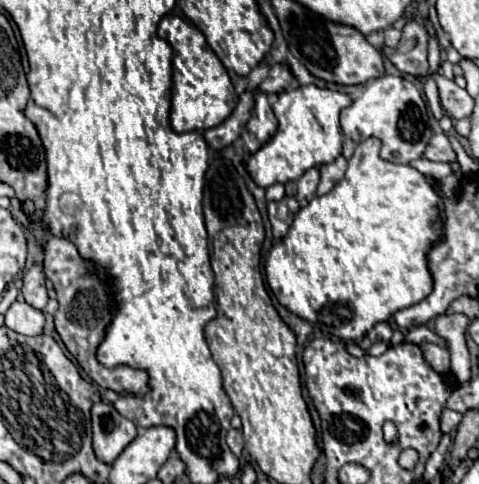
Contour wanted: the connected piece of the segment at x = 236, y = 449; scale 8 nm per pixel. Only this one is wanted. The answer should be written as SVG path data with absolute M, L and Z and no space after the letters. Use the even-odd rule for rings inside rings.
M230 429L230 431L228 431L228 435L226 435L226 443L228 443L228 447L232 449L232 453L234 453L236 457L240 457L242 447L244 447L242 433L240 433L240 431L236 431L236 429Z

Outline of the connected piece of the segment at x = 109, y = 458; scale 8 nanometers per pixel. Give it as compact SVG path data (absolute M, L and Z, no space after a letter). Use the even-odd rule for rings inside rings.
M100 401L92 407L92 435L96 457L104 463L112 463L138 435L138 429L110 403Z

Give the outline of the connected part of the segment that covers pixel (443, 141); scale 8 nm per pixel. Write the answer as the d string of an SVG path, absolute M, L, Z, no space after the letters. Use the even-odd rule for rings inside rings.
M444 133L434 135L424 151L424 157L430 161L442 161L442 163L454 163L456 161L456 151L452 149L448 137Z

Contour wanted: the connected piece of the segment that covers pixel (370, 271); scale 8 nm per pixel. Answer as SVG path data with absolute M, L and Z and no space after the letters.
M370 137L356 145L344 179L328 195L314 197L300 209L288 235L270 249L266 261L268 285L284 307L314 323L324 335L358 343L376 323L388 321L396 311L430 295L434 281L428 269L428 253L444 239L440 203L442 197L420 171L384 161L380 157L380 139Z

